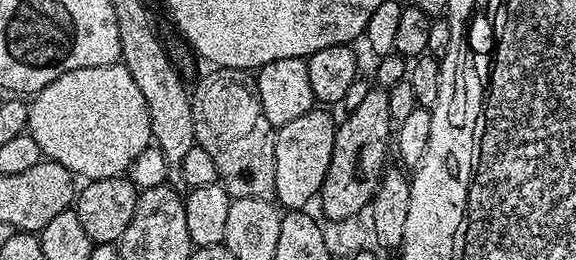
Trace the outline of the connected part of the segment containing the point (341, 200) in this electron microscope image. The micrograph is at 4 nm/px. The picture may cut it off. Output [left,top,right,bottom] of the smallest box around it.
[319,85,394,220]

